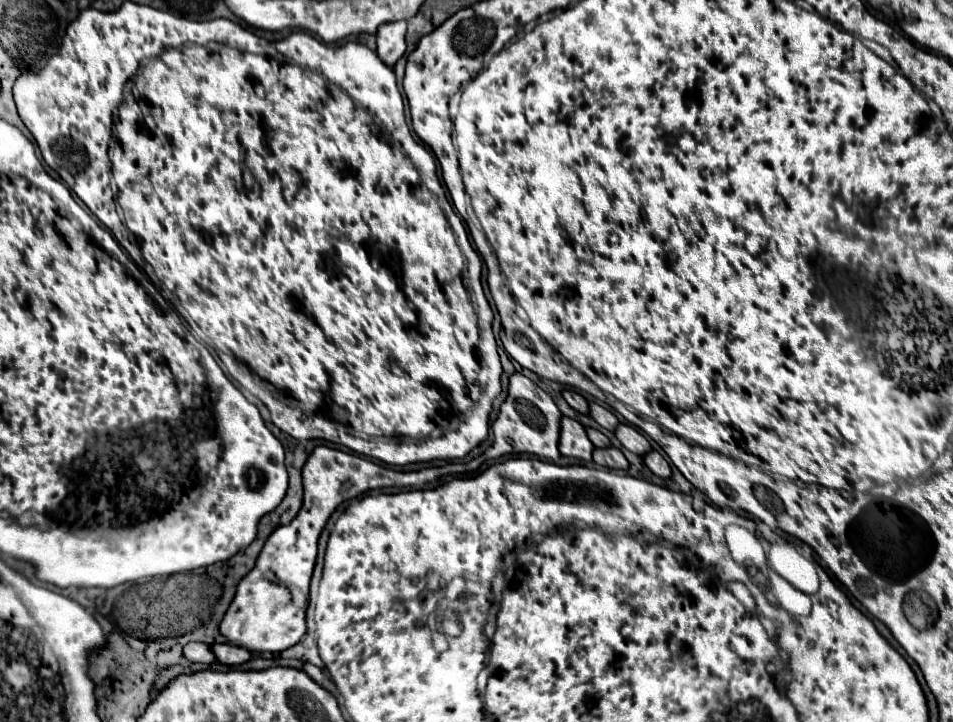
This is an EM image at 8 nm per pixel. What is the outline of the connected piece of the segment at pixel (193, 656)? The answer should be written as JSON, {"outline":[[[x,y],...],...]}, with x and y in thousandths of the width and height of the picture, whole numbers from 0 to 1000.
{"outline":[[[198,891],[192,896],[192,910],[200,918],[224,918],[224,904],[215,891]]]}

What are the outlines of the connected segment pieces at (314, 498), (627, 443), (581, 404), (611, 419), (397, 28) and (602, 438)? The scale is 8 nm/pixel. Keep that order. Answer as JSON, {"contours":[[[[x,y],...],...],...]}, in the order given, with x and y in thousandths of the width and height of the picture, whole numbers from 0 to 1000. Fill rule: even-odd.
{"contours":[[[[343,616],[331,619],[318,644],[320,688],[312,716],[301,727],[289,730],[280,744],[274,766],[268,774],[268,785],[251,805],[247,827],[230,863],[230,877],[242,893],[255,896],[265,907],[278,902],[291,904],[307,896],[320,877],[320,843],[324,835],[324,805],[333,771],[333,747],[354,699],[387,677],[444,675],[469,655],[471,644],[427,655],[412,652]]],[[[650,589],[645,597],[645,605],[652,611],[652,616],[656,622],[660,622],[662,627],[675,633],[683,625],[683,614],[677,608],[677,602],[673,602],[666,591],[662,589]]],[[[593,539],[593,542],[591,542],[591,550],[593,550],[593,555],[595,555],[603,569],[608,569],[608,572],[612,572],[612,575],[618,572],[618,558],[616,558],[614,550],[608,547],[605,542],[601,542],[601,539]]],[[[620,558],[620,572],[618,572],[631,591],[635,591],[635,594],[639,594],[639,597],[645,597],[645,591],[650,589],[650,580],[639,569],[639,566],[635,566],[633,561],[629,561],[629,558]]],[[[406,32],[396,43],[396,76],[402,87],[412,93],[425,73],[425,37],[427,32]]],[[[616,591],[616,602],[618,602],[618,608],[620,608],[620,614],[622,614],[624,619],[639,619],[639,616],[641,616],[641,611],[637,608],[637,602],[633,602],[633,600],[626,597],[626,594]]]]}

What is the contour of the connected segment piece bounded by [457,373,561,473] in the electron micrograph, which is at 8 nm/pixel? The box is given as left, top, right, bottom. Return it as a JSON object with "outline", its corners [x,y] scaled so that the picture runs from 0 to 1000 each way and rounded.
{"outline":[[[538,517],[534,525],[534,547],[526,561],[526,572],[522,583],[517,586],[519,597],[519,614],[498,639],[482,644],[480,652],[498,652],[505,641],[513,636],[522,636],[526,630],[545,630],[545,627],[555,627],[563,630],[566,636],[572,639],[584,639],[587,636],[587,600],[589,600],[589,569],[584,566],[582,555],[555,522],[547,517]]]}

